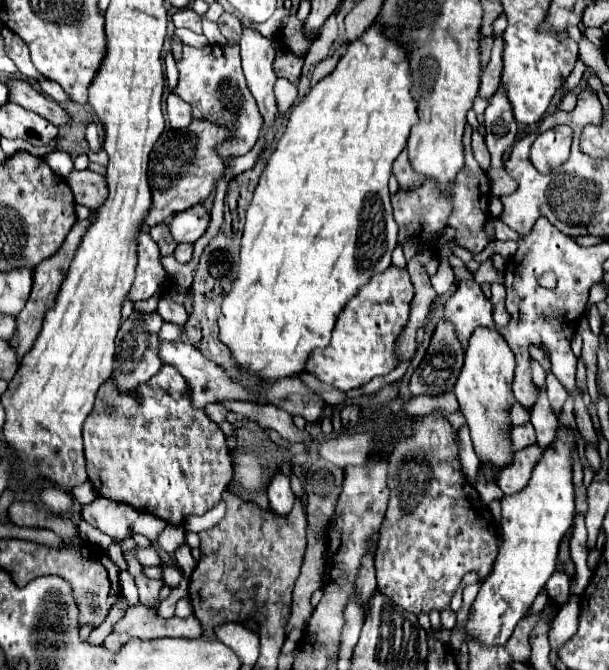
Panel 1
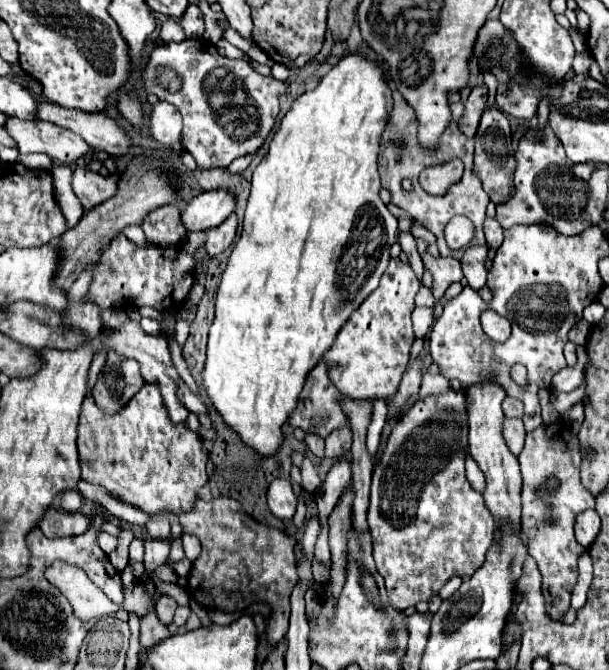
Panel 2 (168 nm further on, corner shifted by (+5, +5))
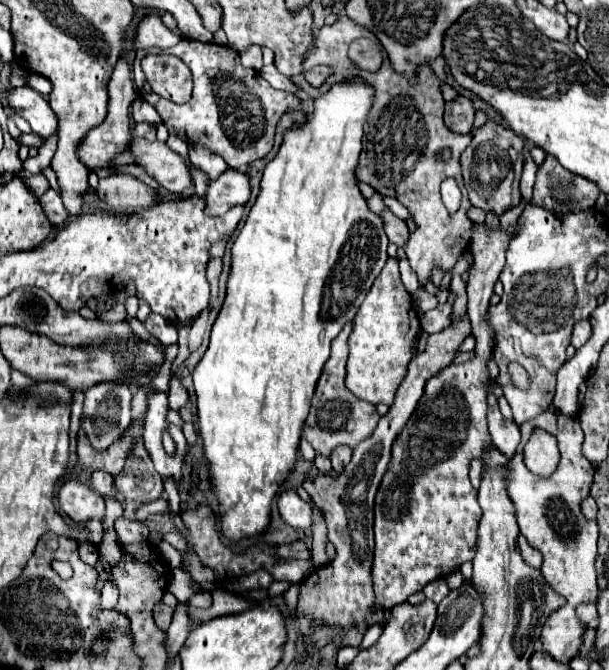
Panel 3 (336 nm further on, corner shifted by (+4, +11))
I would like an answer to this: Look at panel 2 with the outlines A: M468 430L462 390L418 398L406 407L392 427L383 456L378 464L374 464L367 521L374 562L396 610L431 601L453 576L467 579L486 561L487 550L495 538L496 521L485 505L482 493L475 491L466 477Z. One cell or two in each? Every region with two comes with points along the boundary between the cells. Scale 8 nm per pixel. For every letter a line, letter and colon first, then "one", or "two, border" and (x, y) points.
A: one

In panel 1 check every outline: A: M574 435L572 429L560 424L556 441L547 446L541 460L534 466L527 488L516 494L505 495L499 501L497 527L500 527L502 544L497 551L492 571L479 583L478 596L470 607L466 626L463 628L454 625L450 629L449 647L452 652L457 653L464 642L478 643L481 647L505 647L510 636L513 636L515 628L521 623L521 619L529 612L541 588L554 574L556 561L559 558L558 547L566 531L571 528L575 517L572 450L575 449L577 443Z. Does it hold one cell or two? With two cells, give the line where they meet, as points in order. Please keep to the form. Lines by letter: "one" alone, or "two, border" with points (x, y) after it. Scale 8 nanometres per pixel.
A: one

